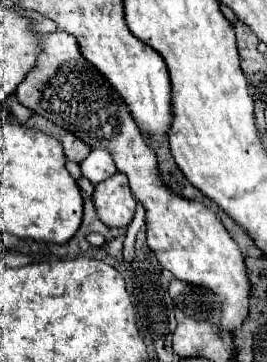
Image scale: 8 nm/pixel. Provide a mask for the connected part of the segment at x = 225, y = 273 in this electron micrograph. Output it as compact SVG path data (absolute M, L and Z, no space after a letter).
M59 30L43 34L39 46L41 52L35 66L17 86L17 102L27 106L33 114L73 132L91 148L105 148L111 152L117 170L127 174L133 196L139 198L147 210L147 246L155 252L159 264L177 280L215 292L221 300L219 330L235 338L235 326L247 316L247 302L251 296L251 282L235 240L207 206L185 200L163 186L153 148L143 140L119 94L101 72L81 56L79 44L71 34Z

